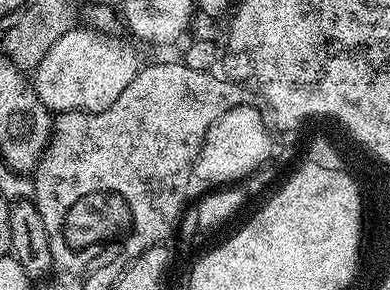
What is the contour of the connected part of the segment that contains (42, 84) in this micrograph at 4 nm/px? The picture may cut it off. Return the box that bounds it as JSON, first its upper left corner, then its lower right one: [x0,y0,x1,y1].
[32,26,140,113]

